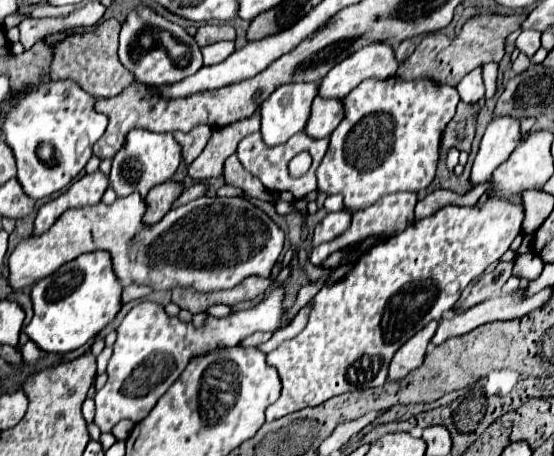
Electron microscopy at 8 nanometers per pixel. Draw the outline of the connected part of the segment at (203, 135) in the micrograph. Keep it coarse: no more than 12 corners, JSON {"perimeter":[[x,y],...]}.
{"perimeter":[[211,127],[173,133],[185,163],[195,161],[211,137]]}

